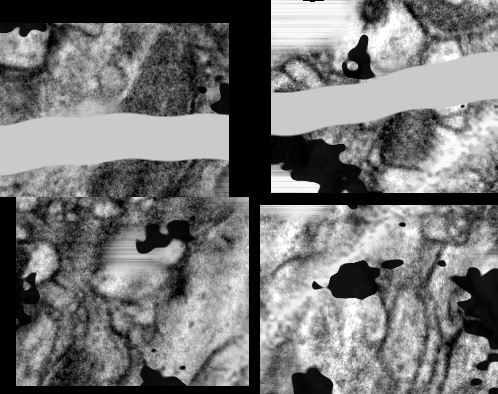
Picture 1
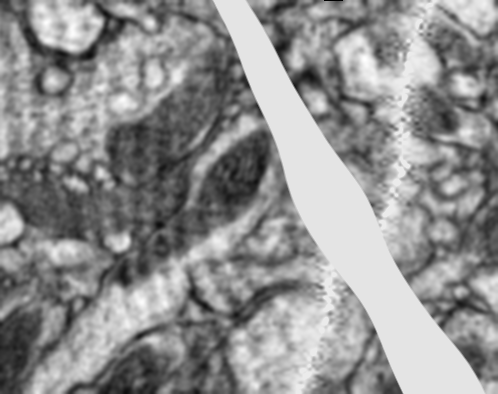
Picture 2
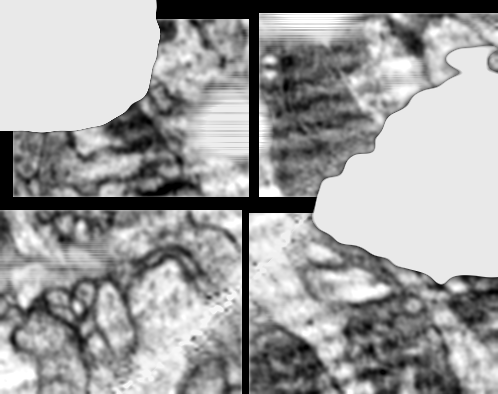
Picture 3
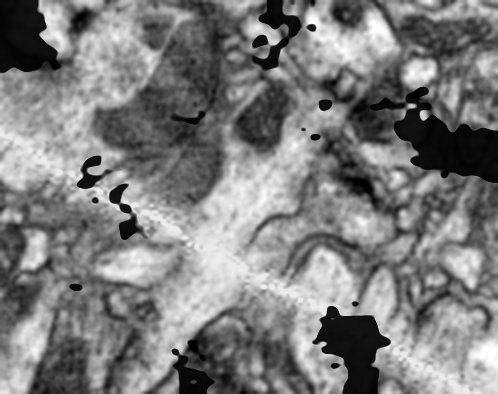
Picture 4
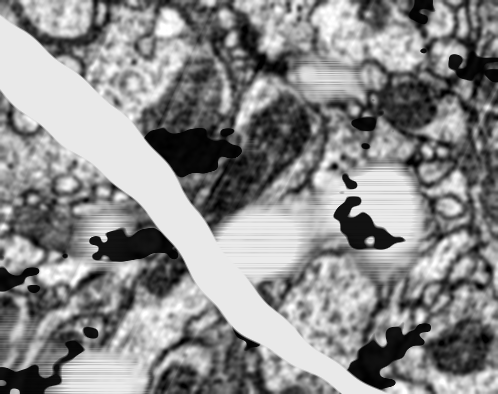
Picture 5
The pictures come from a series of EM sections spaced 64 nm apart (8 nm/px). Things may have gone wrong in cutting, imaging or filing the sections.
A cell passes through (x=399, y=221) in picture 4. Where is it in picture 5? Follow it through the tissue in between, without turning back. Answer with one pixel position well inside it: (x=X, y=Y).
(x=451, y=207)

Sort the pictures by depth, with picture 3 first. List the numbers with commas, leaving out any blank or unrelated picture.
3, 4, 1, 2, 5

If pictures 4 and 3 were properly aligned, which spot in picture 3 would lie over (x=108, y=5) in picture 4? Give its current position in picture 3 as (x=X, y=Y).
(x=390, y=29)

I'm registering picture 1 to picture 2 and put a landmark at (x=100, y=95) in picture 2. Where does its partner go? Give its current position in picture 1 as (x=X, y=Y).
(x=68, y=106)

